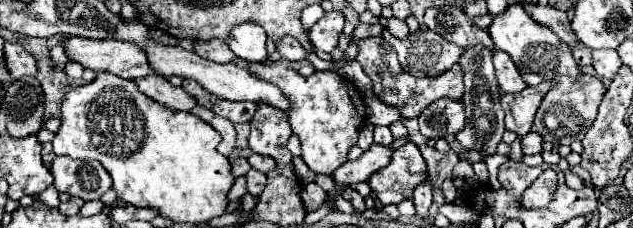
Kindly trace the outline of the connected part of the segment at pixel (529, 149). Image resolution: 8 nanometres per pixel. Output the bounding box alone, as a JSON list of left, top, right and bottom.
[522,131,542,155]

